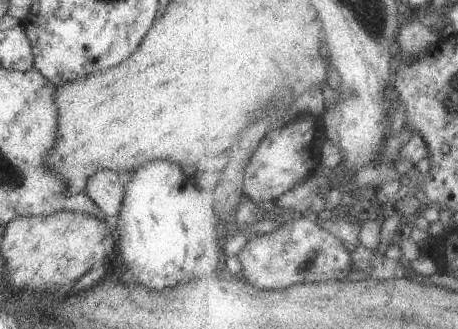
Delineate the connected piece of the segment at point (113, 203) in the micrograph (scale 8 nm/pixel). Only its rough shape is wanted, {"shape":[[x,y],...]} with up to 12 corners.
{"shape":[[97,171],[84,193],[113,221],[125,196],[123,175]]}

